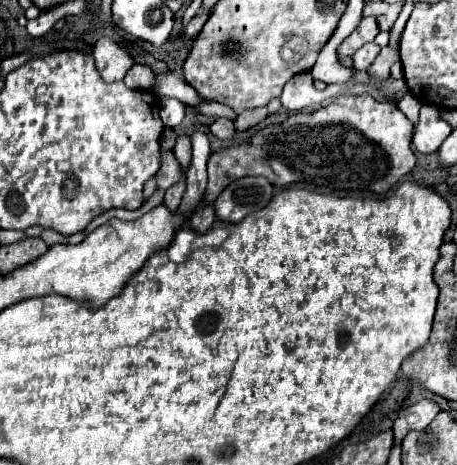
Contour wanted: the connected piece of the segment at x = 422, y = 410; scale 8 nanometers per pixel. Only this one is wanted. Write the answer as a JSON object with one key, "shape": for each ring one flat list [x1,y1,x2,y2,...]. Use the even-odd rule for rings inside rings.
{"shape":[[419,400,417,404,411,404,405,410,401,410,393,424,395,440,401,442,407,432,427,428,439,410,441,410,439,404,435,404,433,400]]}

